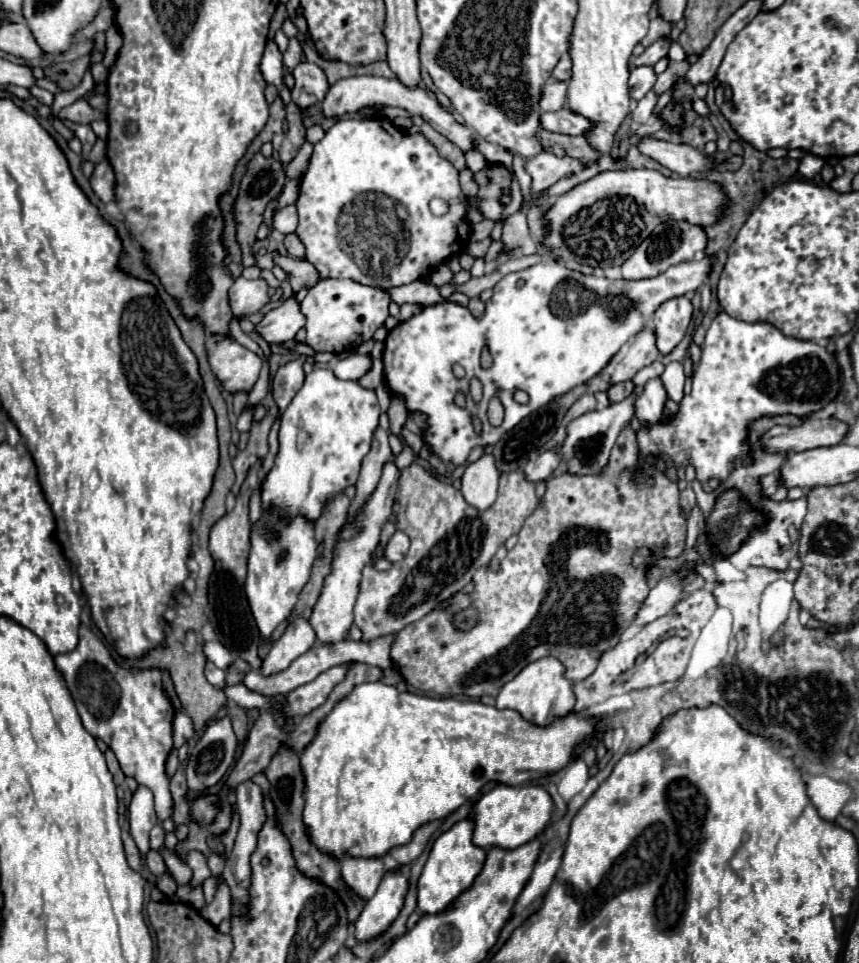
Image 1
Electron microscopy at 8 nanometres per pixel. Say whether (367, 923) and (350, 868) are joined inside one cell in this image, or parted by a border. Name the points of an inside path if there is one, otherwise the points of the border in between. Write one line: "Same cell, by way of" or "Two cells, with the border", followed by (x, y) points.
Two cells, with the border (364, 902), (369, 901), (375, 895), (387, 868)

